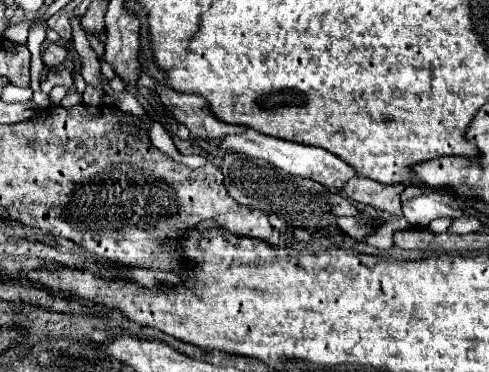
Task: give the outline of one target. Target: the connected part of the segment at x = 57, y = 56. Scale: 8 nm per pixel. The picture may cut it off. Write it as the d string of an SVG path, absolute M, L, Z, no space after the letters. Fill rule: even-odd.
M56 42L56 44L48 44L46 46L46 50L42 54L42 62L44 62L46 68L56 68L56 66L60 66L66 60L66 56L68 56L66 44Z

